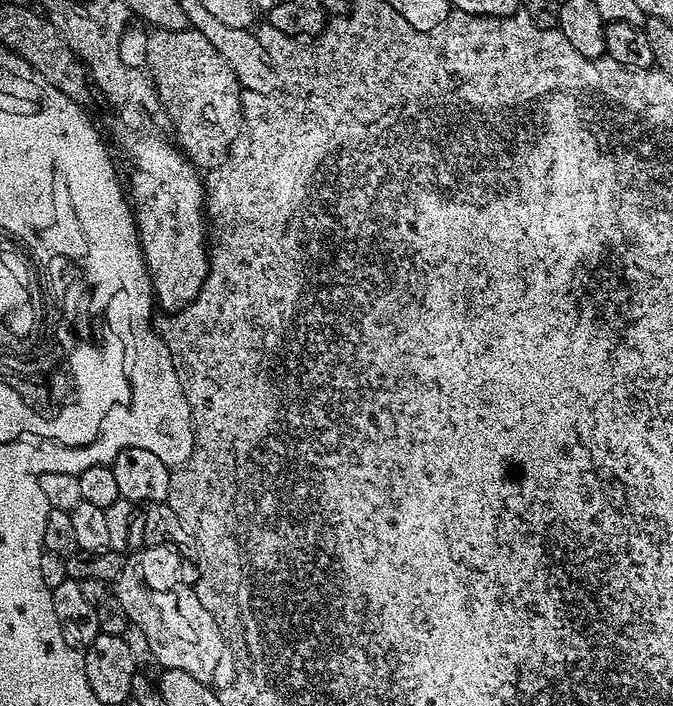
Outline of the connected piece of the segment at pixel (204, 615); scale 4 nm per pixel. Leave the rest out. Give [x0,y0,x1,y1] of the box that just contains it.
[146,579,226,681]

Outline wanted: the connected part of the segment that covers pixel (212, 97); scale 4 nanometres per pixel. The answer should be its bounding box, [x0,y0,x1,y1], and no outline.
[146,26,243,170]

